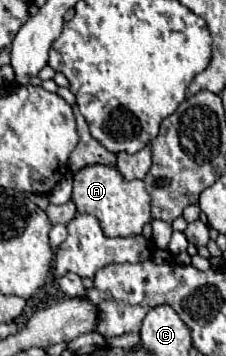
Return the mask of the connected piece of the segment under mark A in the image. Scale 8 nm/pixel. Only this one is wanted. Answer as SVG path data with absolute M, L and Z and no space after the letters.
M92 164L84 166L74 174L74 192L72 200L78 212L96 214L104 234L118 238L118 236L136 236L142 232L144 224L152 220L150 216L150 196L144 188L142 180L124 180L116 166Z

